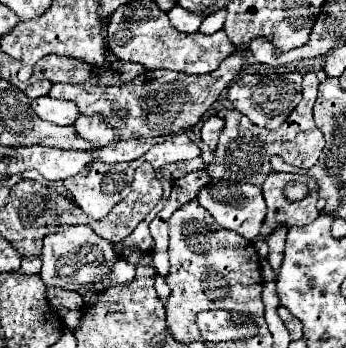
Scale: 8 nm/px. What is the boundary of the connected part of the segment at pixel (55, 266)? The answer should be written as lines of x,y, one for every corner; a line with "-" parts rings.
71,225
71,227
61,227
53,237
45,237
43,241
43,255
41,255
41,279
45,285
55,285
67,291
79,291
81,287
89,287
89,291
83,295
85,307
91,307
97,303
101,289
95,289
93,285
111,273
113,265
119,261
119,253
113,253
113,245
105,239
101,239
89,225

